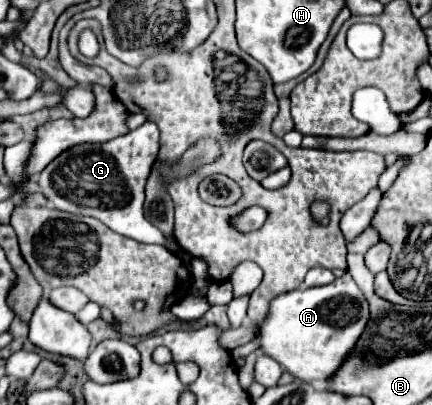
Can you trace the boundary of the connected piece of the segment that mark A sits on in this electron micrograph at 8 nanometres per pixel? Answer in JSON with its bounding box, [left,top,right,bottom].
[256,273,368,389]

